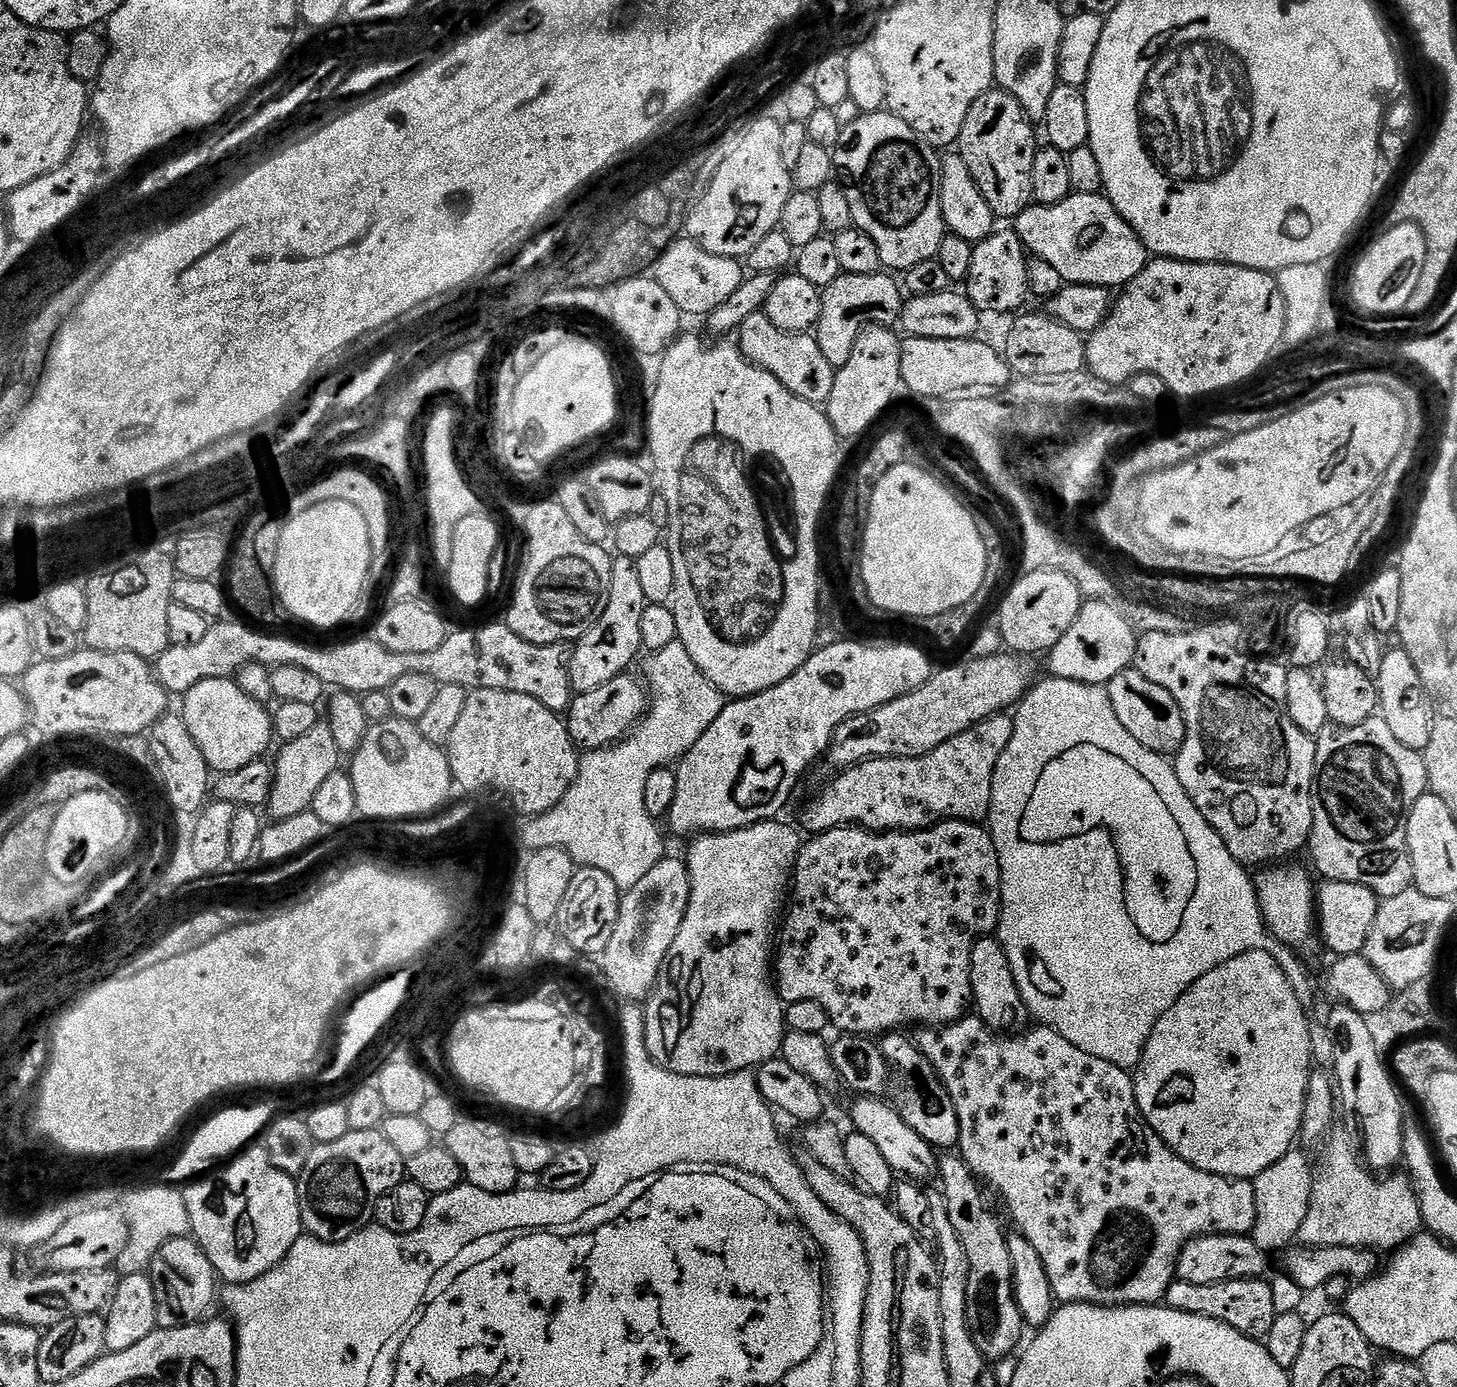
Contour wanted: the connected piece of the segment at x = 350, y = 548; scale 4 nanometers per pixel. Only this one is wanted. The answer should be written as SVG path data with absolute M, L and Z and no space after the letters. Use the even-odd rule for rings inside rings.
M321 500L305 507L298 518L280 529L280 538L276 541L276 569L272 576L276 579L276 593L289 617L296 619L297 616L302 623L313 624L316 628L336 628L355 613L371 568L370 530L366 530L362 510L350 506L350 502Z

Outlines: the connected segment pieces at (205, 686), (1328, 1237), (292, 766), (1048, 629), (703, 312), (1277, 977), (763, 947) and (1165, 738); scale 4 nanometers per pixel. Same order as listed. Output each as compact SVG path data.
M235 679L207 680L198 682L189 692L183 693L184 709L182 715L190 735L194 742L202 749L209 769L219 774L230 770L242 770L242 766L250 766L250 762L261 759L271 744L274 744L274 733L272 731L272 712L263 704L259 704L250 694L242 694L242 690L236 684Z
M1326 1151L1317 1165L1312 1181L1312 1201L1306 1218L1300 1224L1298 1240L1309 1248L1333 1248L1334 1246L1353 1247L1358 1241L1359 1247L1379 1250L1385 1254L1401 1247L1421 1231L1420 1207L1412 1181L1407 1175L1389 1175L1385 1184L1379 1184L1377 1177L1359 1160L1353 1152Z
M327 722L316 724L314 730L302 734L302 738L294 738L294 742L284 744L281 749L274 759L274 782L266 805L267 811L272 811L273 821L294 818L294 814L309 811L318 786L322 786L330 774L338 771L342 760L342 753L334 743L334 734L330 734Z
M1024 572L1021 580L1000 604L1000 636L1016 654L1047 653L1070 630L1078 618L1082 595L1078 586L1064 573Z
M687 238L673 240L654 265L654 279L660 283L662 290L666 290L666 294L670 294L670 298L674 298L678 310L685 317L706 318L718 310L726 298L731 298L745 278L746 268L739 259L710 254L710 250L702 250L702 246Z
M1247 952L1238 954L1238 958L1230 958L1230 962L1222 962L1210 974L1202 974L1162 1018L1158 1018L1158 1026L1150 1034L1146 1046L1142 1050L1142 1058L1134 1069L1134 1079L1136 1081L1136 1101L1140 1107L1140 1112L1144 1116L1144 1121L1151 1126L1157 1134L1170 1146L1182 1159L1190 1162L1203 1172L1218 1174L1238 1180L1255 1178L1262 1174L1274 1162L1278 1162L1287 1152L1293 1151L1297 1143L1300 1127L1302 1126L1302 1114L1306 1106L1306 1090L1308 1080L1312 1077L1314 1065L1312 1065L1312 1028L1308 1025L1309 1013L1304 1011L1304 1007L1298 1002L1298 994L1294 994L1294 986L1286 982L1286 974L1278 966L1278 962L1272 957L1270 952Z
M779 819L764 820L760 824L739 828L733 832L700 834L689 843L693 844L688 848L686 863L692 879L692 893L686 910L686 918L682 922L682 930L678 930L678 938L674 938L674 946L670 946L670 950L666 954L666 962L660 971L656 988L642 1008L646 1050L652 1055L654 1062L658 1062L674 1074L682 1074L683 1076L732 1076L735 1072L755 1070L767 1060L774 1060L780 1056L780 1047L786 1031L784 1022L786 1005L780 999L780 993L774 983L774 937L778 932L778 917L781 915L780 903L783 900L785 903L786 889L790 884L790 873L796 867L796 858L802 847L801 833L795 827L792 829L790 825L780 823Z
M1133 666L1118 674L1106 685L1110 694L1110 706L1114 706L1114 714L1118 714L1118 722L1130 730L1146 750L1154 750L1160 756L1175 757L1186 738L1186 726L1182 718L1182 710L1178 710L1178 702L1170 694L1170 690L1162 690L1150 678L1142 678Z

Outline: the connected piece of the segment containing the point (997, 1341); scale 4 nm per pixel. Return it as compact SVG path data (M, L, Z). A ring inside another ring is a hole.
M944 1154L939 1157L939 1180L940 1192L944 1195L941 1196L942 1203L946 1206L950 1226L954 1226L954 1231L958 1233L962 1250L966 1250L966 1262L970 1262L968 1325L974 1342L978 1342L978 1350L982 1350L982 1354L989 1361L999 1362L1011 1357L1021 1347L1020 1335L1026 1332L1014 1294L1006 1232L1000 1229L999 1222L988 1213L988 1206L984 1202L985 1189L961 1156Z

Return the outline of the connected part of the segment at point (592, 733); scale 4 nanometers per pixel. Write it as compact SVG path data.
M632 674L615 676L606 682L606 686L598 686L598 690L573 695L572 704L566 713L566 723L577 749L595 752L598 748L606 748L609 744L623 740L636 727L646 704L641 681L637 680Z

